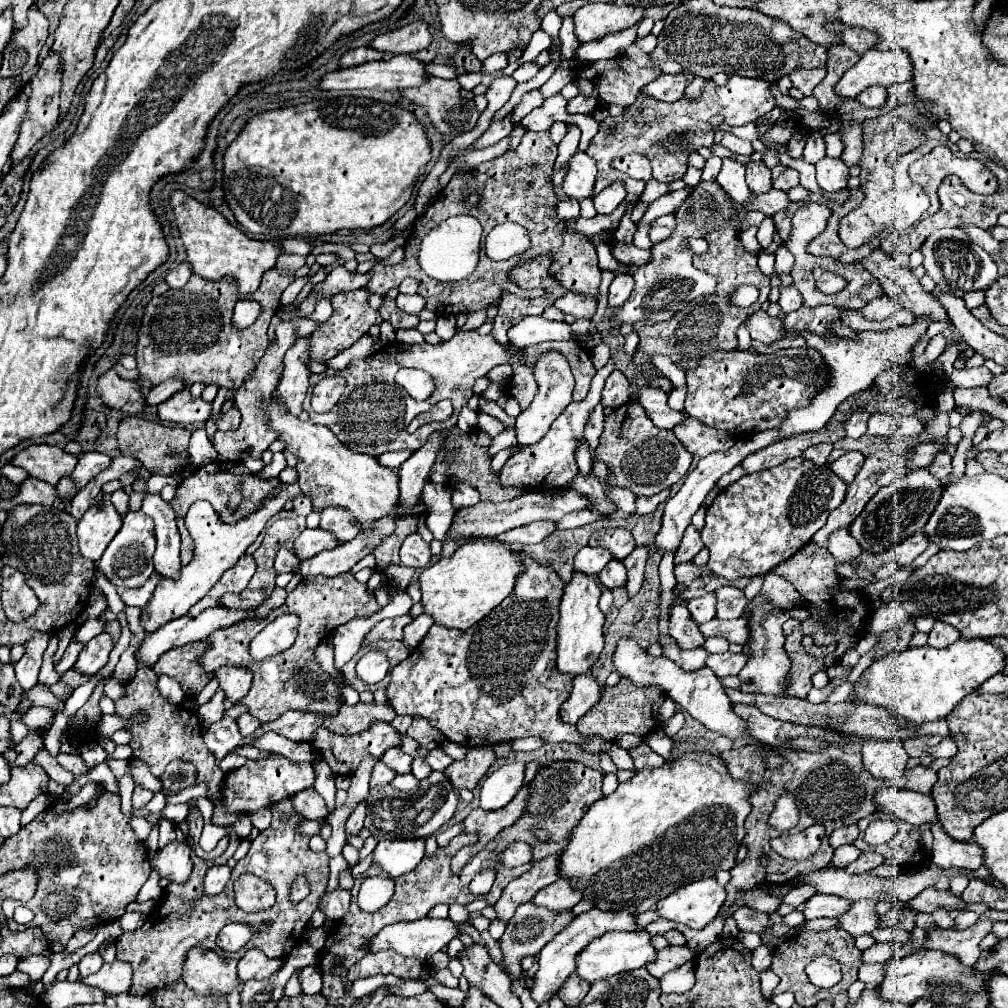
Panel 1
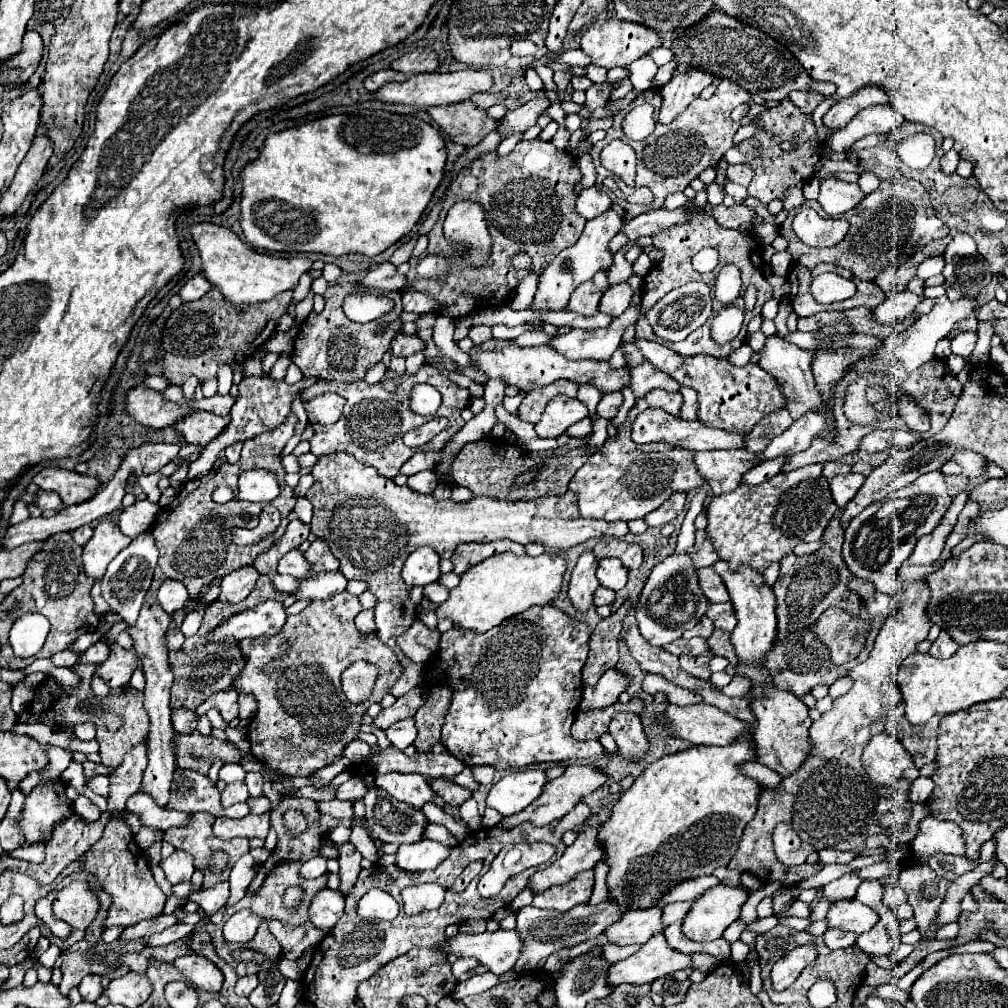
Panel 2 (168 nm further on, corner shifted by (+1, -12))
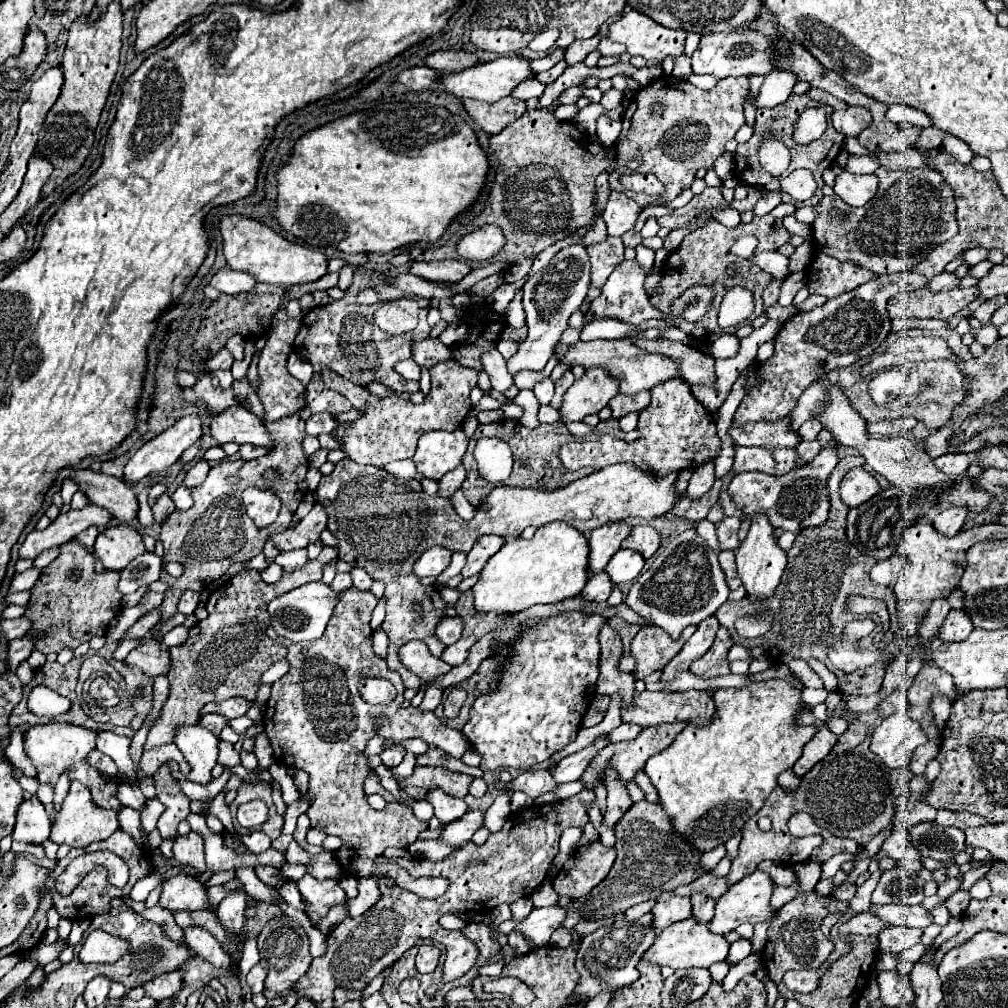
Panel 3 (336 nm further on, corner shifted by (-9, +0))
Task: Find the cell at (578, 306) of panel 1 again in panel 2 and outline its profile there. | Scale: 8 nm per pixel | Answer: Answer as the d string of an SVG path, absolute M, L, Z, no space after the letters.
M598 272L592 280L582 282L570 296L570 304L566 306L568 312L576 312L582 316L594 316L598 312L598 304L602 294L608 288L606 272Z

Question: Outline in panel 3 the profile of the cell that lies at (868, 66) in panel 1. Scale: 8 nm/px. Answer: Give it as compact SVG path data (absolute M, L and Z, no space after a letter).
M850 106L848 110L838 110L832 114L832 124L836 132L844 134L846 138L856 138L864 128L868 128L872 122L870 112L858 106Z

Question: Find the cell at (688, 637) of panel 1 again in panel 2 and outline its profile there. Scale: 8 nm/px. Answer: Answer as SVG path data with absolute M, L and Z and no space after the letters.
M702 654L702 656L680 656L680 668L686 670L688 674L696 676L696 678L708 680L708 678L710 678L710 668L708 668L710 658L712 658L712 654Z

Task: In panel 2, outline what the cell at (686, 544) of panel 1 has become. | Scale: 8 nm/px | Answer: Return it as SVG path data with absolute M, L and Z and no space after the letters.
M696 530L696 544L690 552L690 558L692 558L694 568L712 566L718 560L718 554L716 554L712 542L706 538L706 530Z

